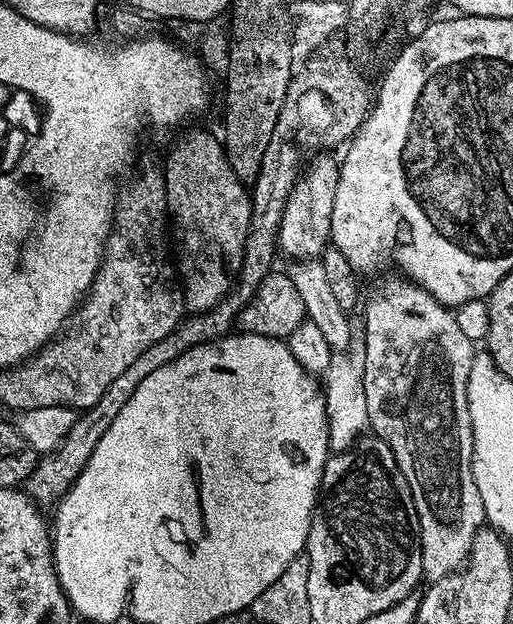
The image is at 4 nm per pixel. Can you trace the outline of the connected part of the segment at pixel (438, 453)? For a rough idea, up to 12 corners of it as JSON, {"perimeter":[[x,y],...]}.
{"perimeter":[[410,279],[363,321],[370,432],[409,483],[423,577],[467,564],[469,367],[454,312]]}

